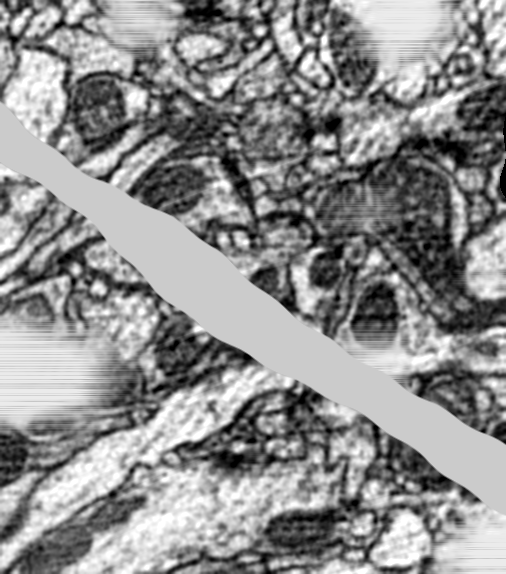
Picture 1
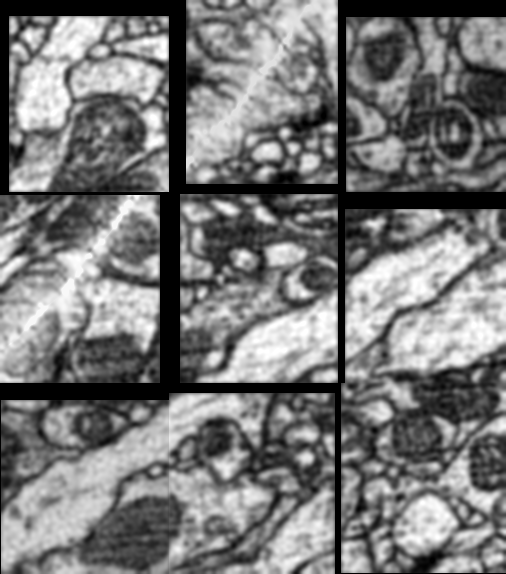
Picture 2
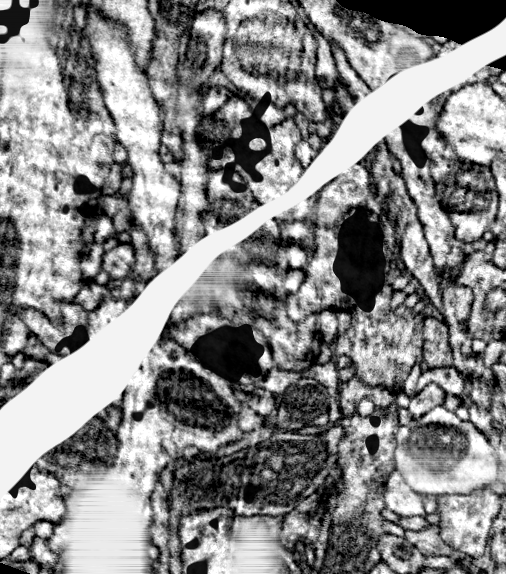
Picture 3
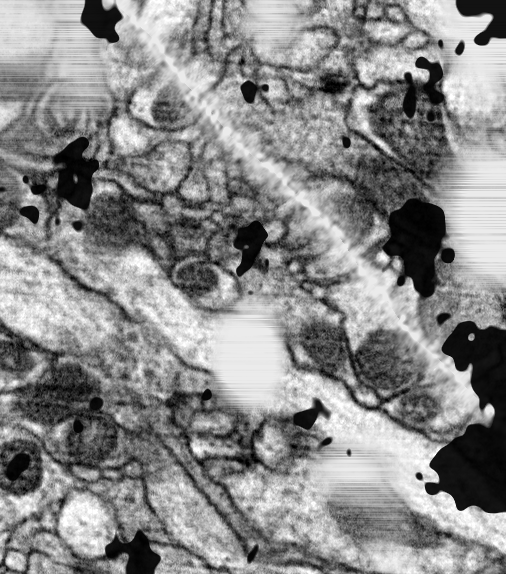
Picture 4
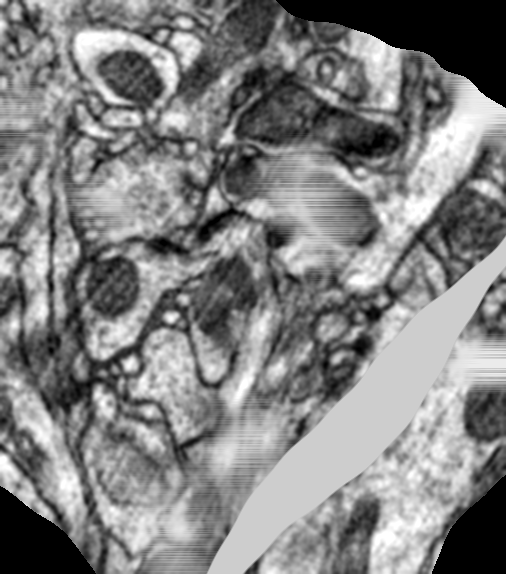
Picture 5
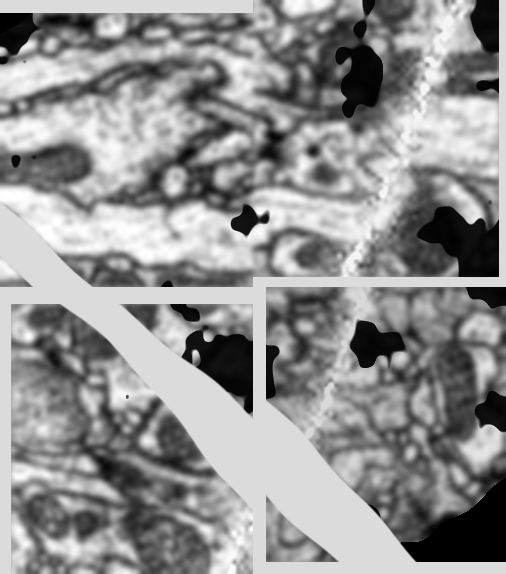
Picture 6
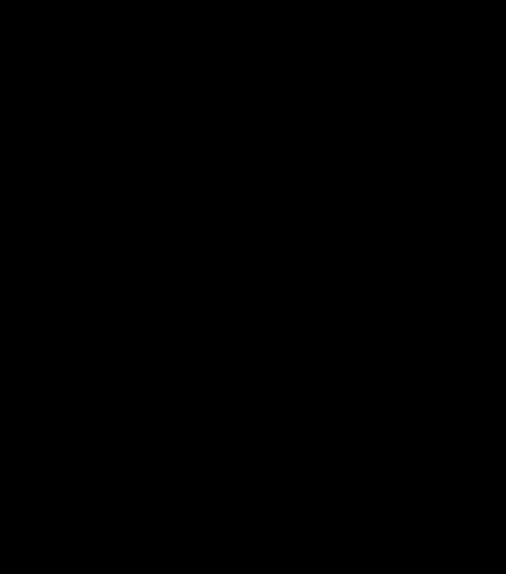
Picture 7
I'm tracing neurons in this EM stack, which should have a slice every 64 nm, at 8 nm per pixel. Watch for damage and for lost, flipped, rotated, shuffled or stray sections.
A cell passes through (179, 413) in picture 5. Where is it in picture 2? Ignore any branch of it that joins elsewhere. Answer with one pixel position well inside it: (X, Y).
(123, 315)

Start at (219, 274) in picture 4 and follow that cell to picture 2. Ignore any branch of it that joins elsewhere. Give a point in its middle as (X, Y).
(322, 274)

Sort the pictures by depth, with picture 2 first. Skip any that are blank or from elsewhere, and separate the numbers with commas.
2, 4, 6, 1, 3, 5

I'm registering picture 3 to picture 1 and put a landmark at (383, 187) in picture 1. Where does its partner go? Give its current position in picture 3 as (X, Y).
(311, 446)

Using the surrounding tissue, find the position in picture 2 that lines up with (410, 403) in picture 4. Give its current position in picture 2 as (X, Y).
(96, 419)

